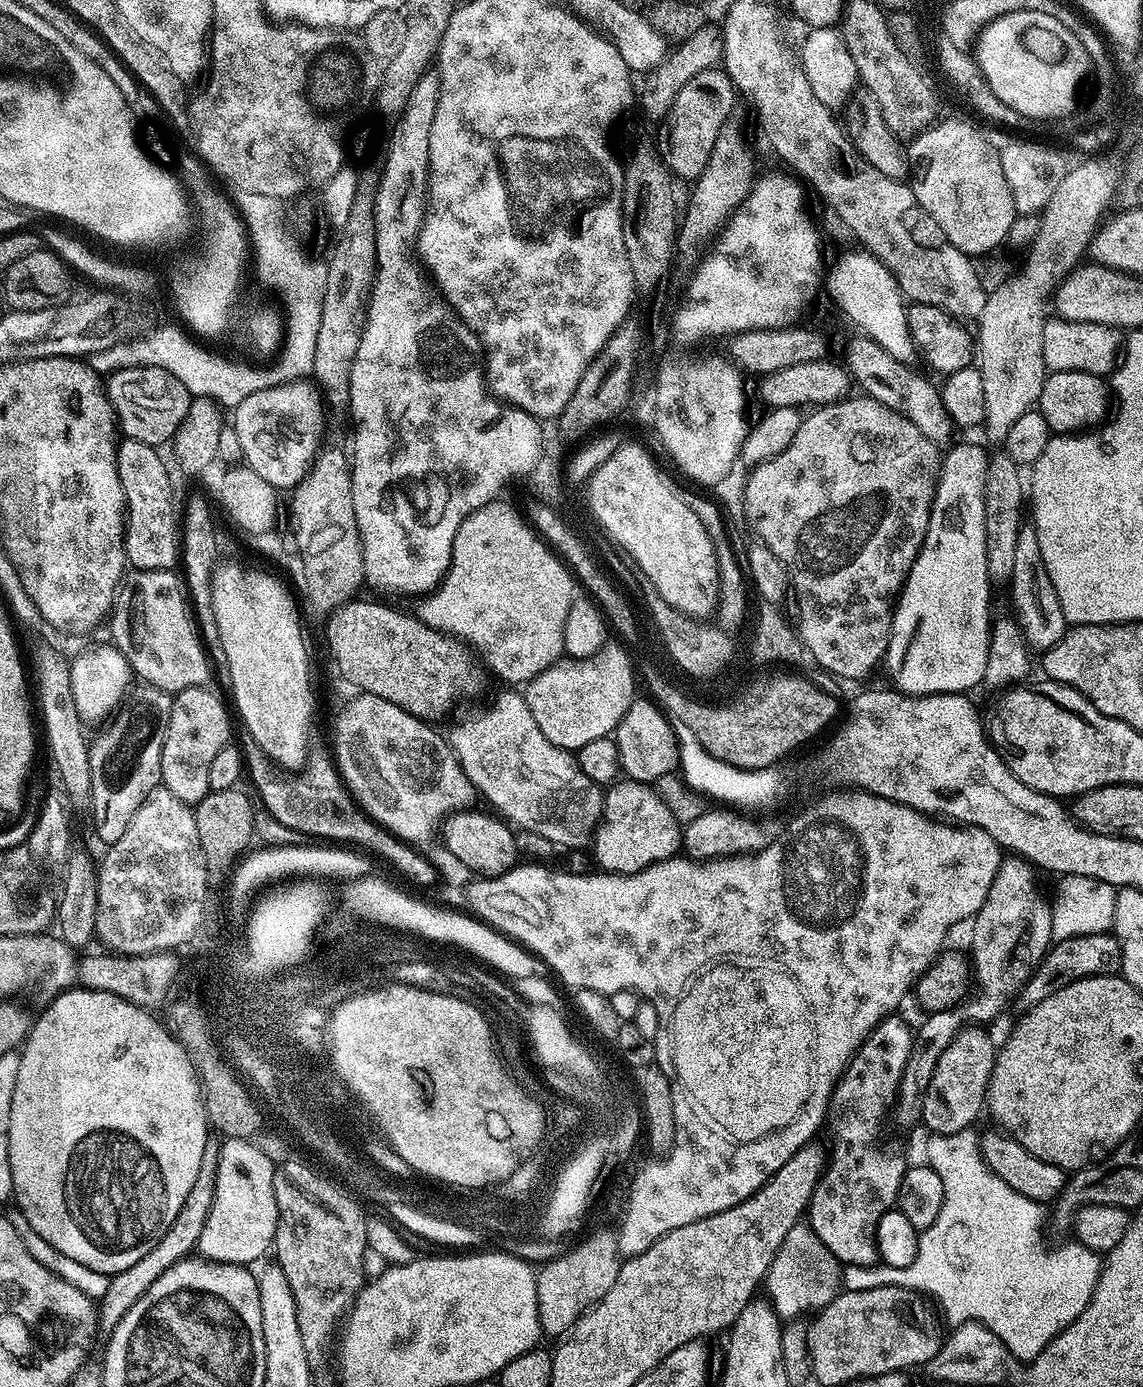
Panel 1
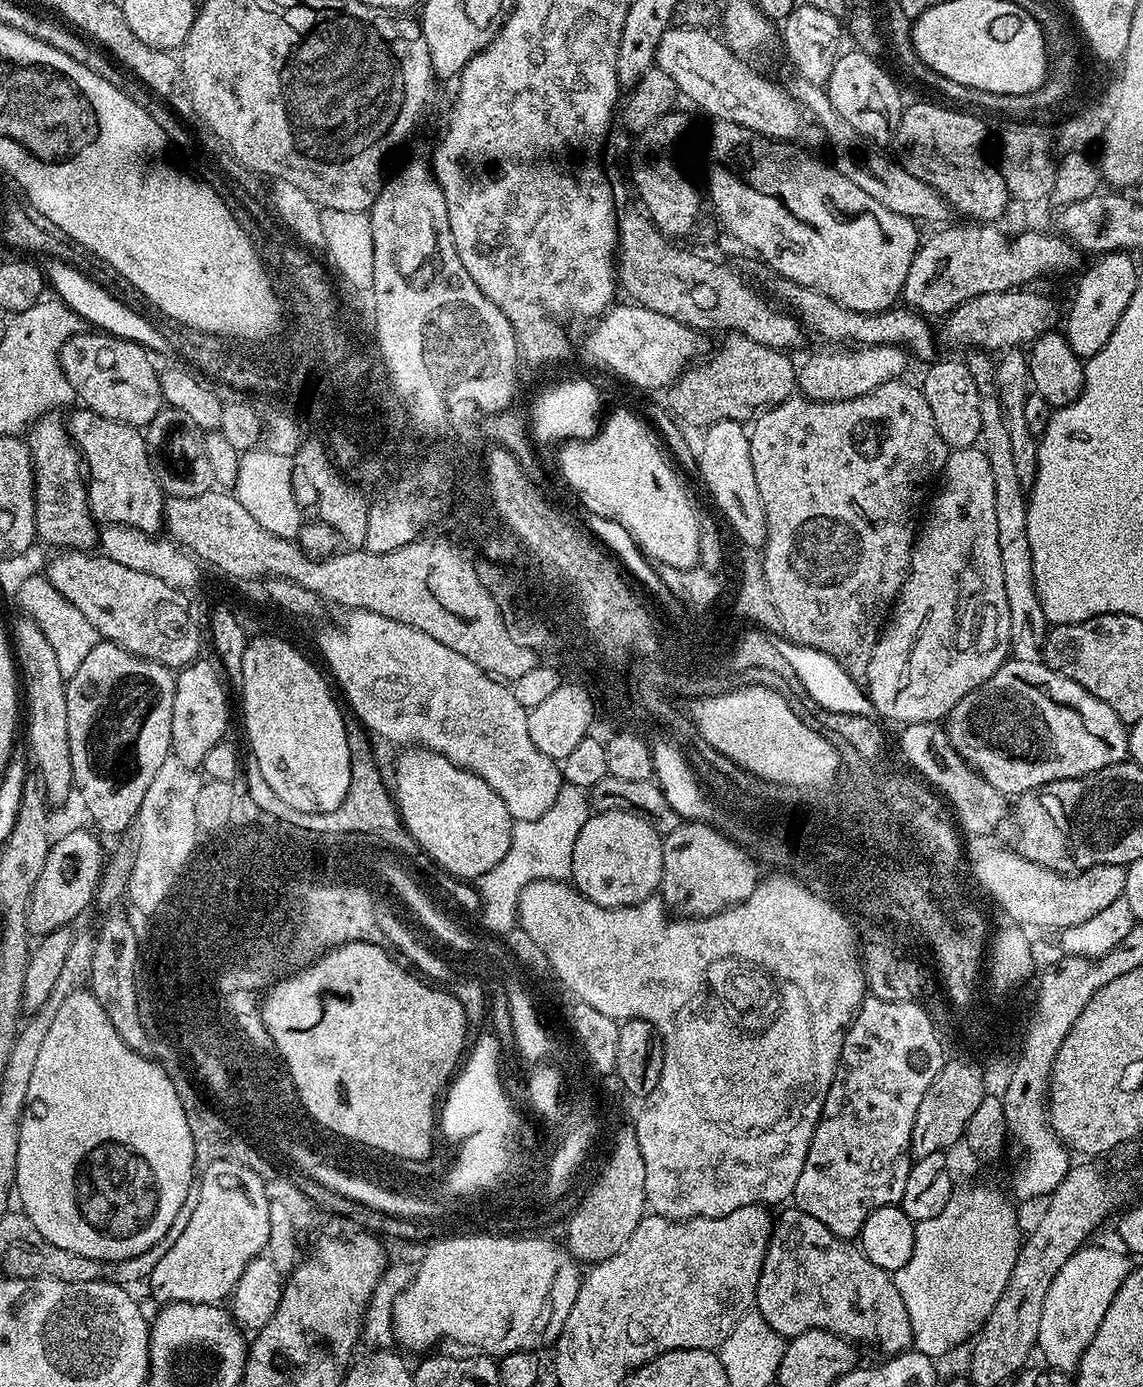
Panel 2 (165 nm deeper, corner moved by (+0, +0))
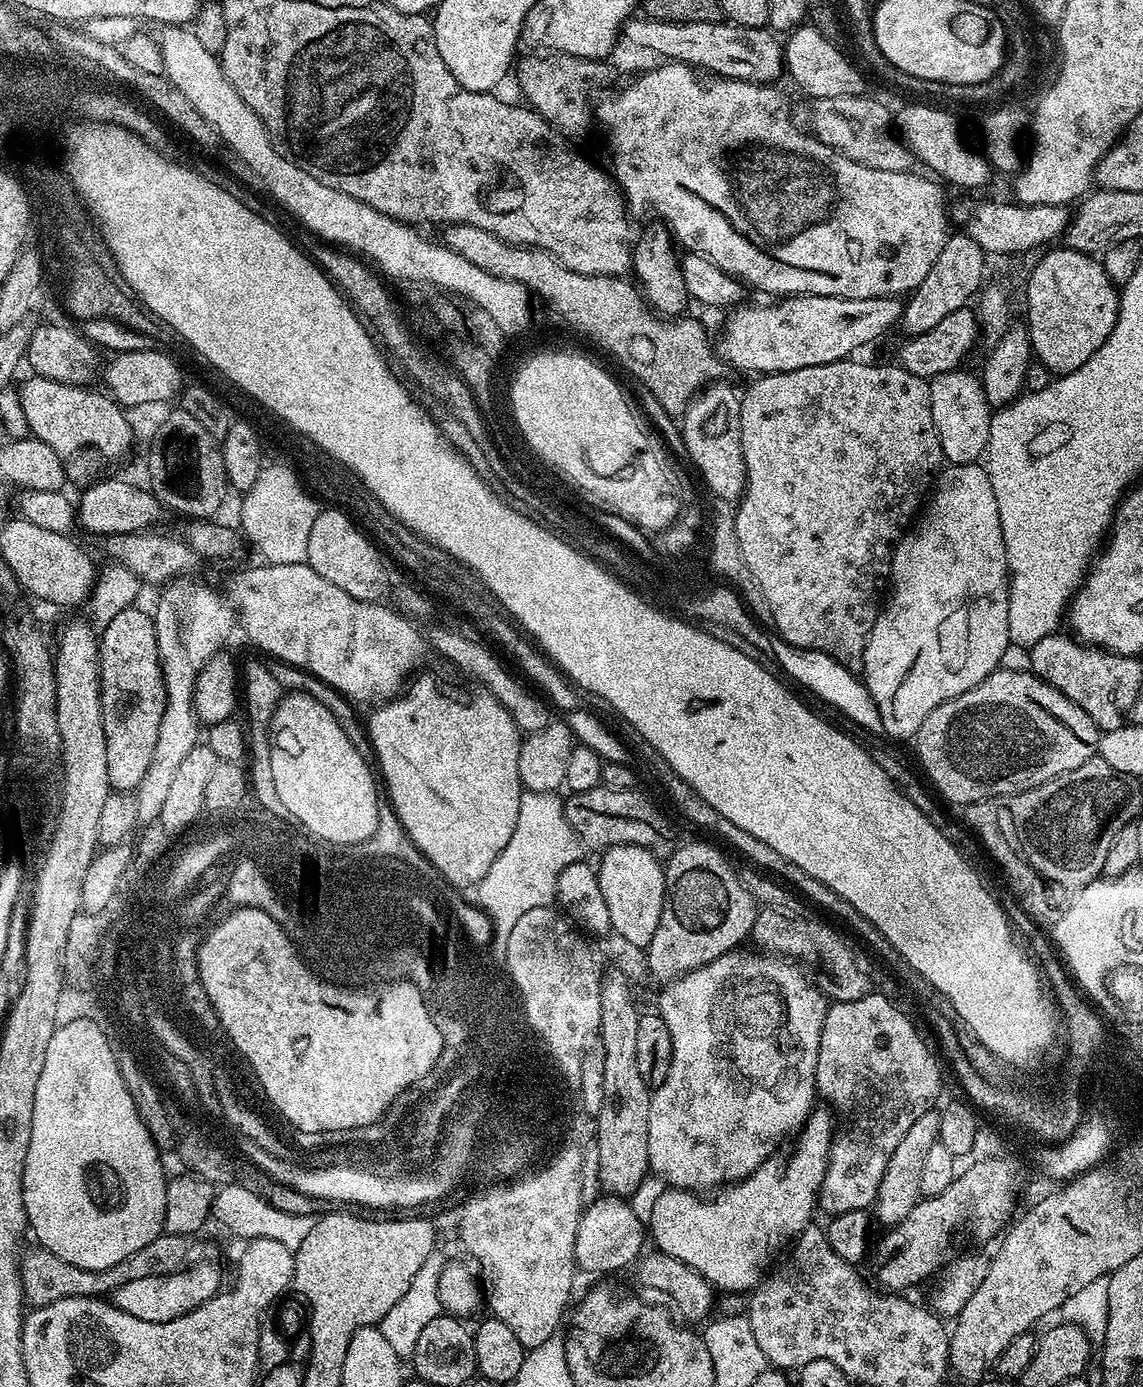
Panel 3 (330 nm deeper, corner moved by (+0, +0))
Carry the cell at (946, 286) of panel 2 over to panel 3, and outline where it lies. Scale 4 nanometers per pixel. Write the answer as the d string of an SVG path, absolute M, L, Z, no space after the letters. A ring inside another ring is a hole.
M792 294L772 303L776 304L749 303L727 313L724 333L720 340L718 336L718 351L725 365L733 364L751 374L767 374L847 360L902 320L902 304L895 296L838 298Z

